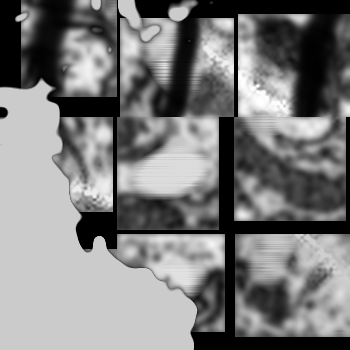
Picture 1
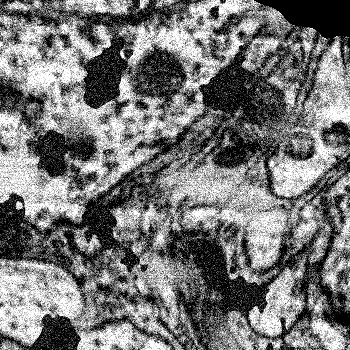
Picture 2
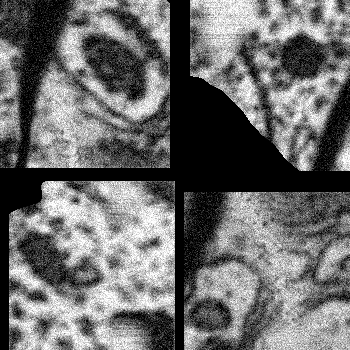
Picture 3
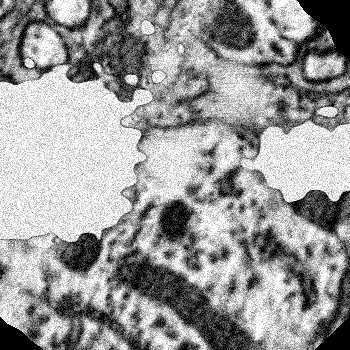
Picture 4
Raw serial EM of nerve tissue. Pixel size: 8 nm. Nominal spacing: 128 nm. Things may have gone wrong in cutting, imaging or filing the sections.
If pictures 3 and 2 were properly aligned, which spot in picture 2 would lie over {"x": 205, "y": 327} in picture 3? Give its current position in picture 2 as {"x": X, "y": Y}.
{"x": 317, "y": 140}

